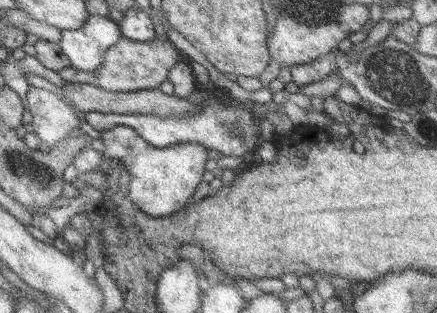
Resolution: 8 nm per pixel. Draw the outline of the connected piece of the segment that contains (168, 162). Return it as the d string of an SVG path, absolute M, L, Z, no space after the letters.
M116 125L102 131L100 139L104 143L102 154L110 160L114 160L114 164L122 164L122 168L125 168L122 180L124 196L130 198L130 202L133 202L144 214L154 218L170 217L192 202L190 199L198 188L198 184L202 182L202 174L204 174L206 162L208 162L207 147L195 142L186 142L166 148L156 148L154 145L148 144L133 128Z

